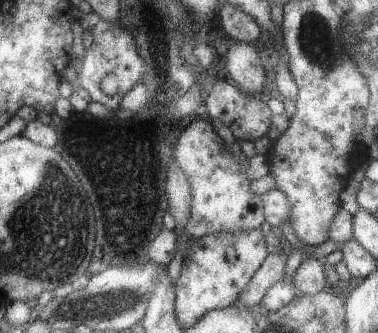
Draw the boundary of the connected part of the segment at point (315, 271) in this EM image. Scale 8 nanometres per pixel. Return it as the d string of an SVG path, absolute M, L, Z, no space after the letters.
M304 259L293 276L300 293L314 295L328 289L326 265L322 259Z

